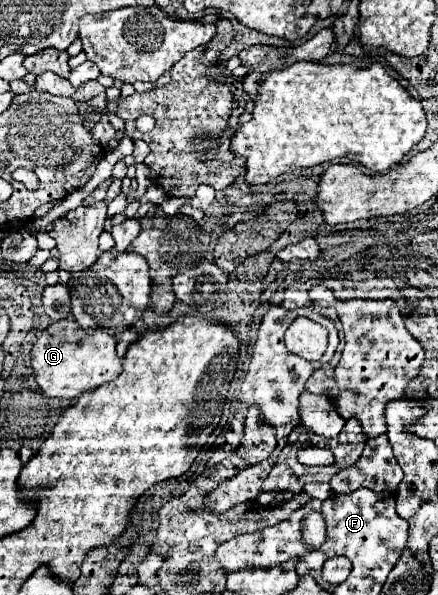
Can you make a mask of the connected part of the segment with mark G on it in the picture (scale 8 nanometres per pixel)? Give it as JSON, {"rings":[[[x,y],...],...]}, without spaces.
{"rings":[[[72,316],[58,320],[44,328],[32,346],[32,372],[46,396],[78,398],[90,388],[116,380],[122,372],[122,362],[116,354],[116,338],[104,330],[94,330],[88,334],[74,322]]]}

